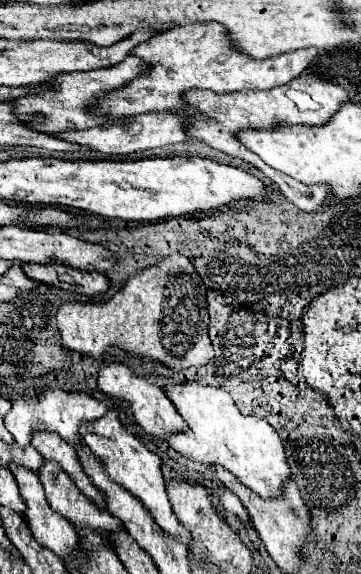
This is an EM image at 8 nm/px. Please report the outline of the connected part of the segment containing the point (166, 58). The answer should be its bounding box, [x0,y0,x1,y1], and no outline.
[97,21,317,117]

